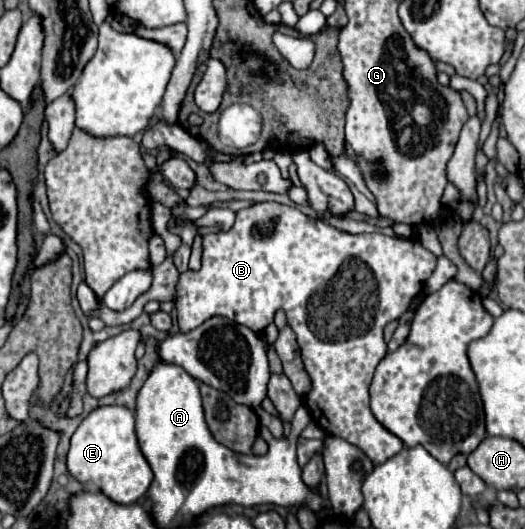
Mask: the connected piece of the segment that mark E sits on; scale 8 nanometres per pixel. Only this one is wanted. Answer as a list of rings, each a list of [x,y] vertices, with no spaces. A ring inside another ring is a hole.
[[[119,405],[97,407],[91,411],[71,437],[67,469],[81,483],[95,481],[95,487],[115,503],[129,505],[143,497],[153,481],[153,471],[139,449],[133,411]]]

